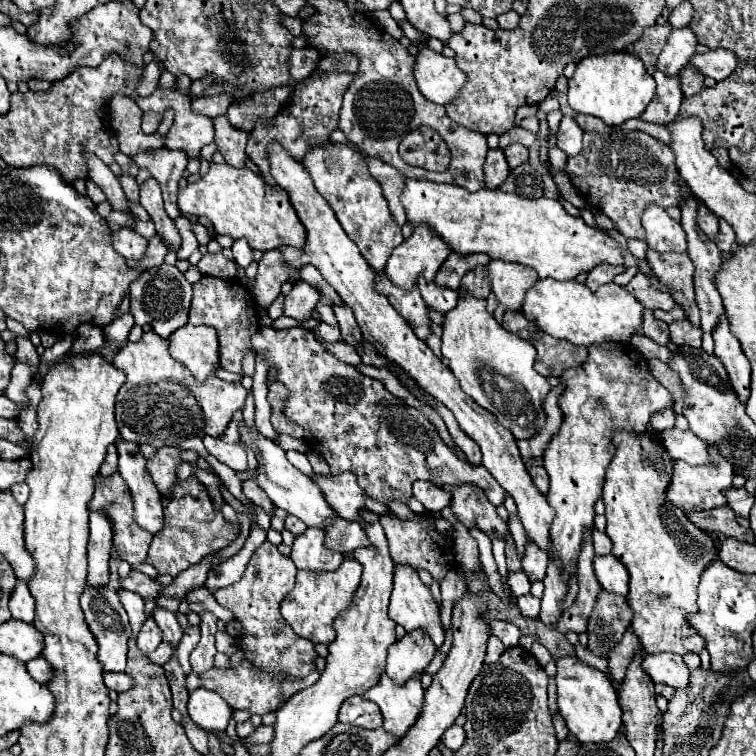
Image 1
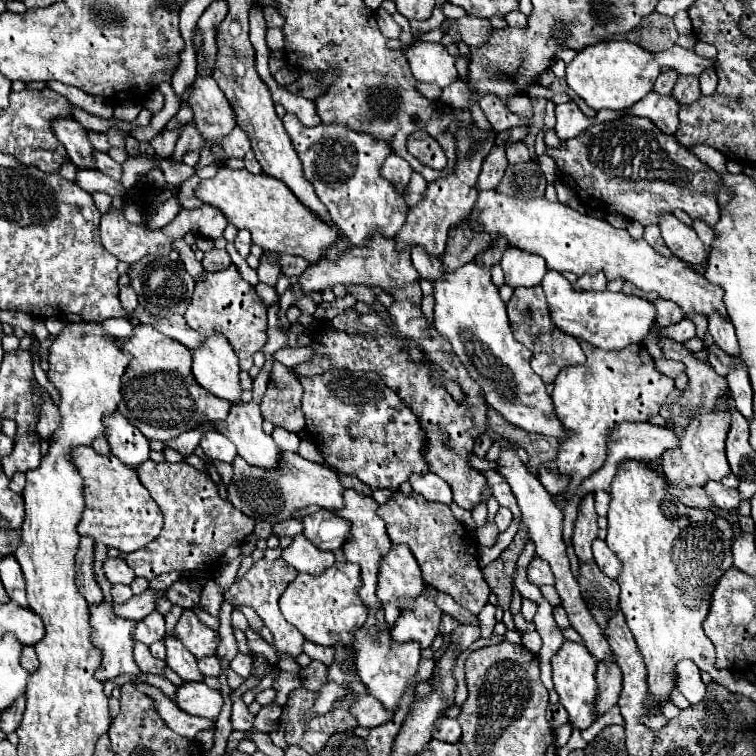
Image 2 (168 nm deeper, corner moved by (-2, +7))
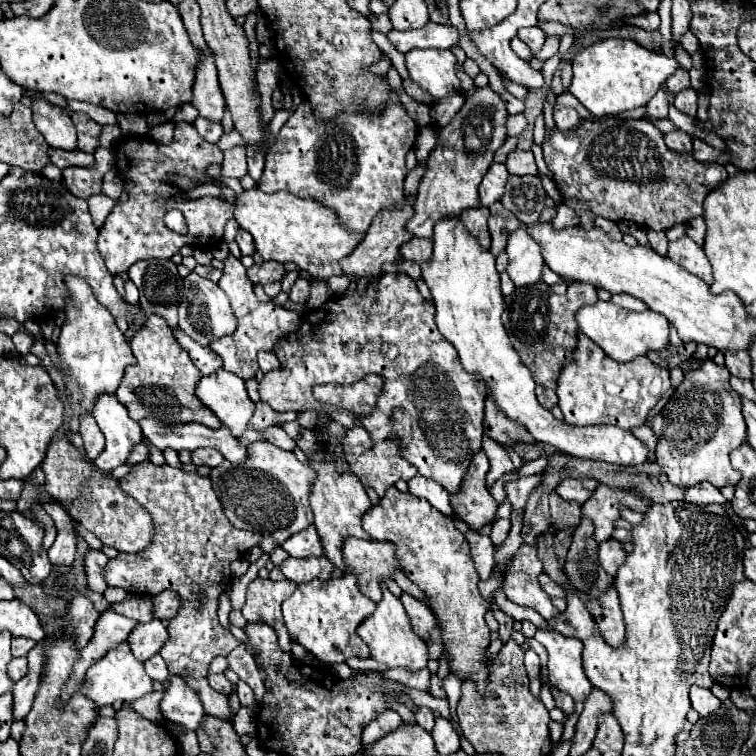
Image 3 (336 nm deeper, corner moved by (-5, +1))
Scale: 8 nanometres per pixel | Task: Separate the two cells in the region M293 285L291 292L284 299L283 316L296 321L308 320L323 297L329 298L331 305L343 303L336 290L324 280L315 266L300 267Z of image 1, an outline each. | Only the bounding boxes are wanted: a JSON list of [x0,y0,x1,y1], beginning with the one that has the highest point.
[[297,265,343,305],[283,277,322,321]]

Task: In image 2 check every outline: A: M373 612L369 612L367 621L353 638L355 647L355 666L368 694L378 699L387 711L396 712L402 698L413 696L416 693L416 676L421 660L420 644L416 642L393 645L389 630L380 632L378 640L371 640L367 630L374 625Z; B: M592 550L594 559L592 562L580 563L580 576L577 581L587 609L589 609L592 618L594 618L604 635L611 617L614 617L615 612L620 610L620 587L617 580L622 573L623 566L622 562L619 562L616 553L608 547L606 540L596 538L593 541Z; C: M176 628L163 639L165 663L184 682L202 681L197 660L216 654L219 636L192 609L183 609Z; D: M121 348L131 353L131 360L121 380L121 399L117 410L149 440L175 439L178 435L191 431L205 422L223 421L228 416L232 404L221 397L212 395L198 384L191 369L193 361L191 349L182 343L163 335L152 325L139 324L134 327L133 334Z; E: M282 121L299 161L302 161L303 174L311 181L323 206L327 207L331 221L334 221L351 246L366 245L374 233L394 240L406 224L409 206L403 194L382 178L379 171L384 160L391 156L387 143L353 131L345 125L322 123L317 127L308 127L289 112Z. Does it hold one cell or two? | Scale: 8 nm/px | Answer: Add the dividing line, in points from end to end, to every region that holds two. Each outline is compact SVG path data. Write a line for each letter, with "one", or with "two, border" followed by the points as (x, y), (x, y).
A: one
B: two, border (593, 559), (595, 564), (609, 578), (616, 580)
C: two, border (173, 632), (183, 646), (196, 660)
D: one
E: one

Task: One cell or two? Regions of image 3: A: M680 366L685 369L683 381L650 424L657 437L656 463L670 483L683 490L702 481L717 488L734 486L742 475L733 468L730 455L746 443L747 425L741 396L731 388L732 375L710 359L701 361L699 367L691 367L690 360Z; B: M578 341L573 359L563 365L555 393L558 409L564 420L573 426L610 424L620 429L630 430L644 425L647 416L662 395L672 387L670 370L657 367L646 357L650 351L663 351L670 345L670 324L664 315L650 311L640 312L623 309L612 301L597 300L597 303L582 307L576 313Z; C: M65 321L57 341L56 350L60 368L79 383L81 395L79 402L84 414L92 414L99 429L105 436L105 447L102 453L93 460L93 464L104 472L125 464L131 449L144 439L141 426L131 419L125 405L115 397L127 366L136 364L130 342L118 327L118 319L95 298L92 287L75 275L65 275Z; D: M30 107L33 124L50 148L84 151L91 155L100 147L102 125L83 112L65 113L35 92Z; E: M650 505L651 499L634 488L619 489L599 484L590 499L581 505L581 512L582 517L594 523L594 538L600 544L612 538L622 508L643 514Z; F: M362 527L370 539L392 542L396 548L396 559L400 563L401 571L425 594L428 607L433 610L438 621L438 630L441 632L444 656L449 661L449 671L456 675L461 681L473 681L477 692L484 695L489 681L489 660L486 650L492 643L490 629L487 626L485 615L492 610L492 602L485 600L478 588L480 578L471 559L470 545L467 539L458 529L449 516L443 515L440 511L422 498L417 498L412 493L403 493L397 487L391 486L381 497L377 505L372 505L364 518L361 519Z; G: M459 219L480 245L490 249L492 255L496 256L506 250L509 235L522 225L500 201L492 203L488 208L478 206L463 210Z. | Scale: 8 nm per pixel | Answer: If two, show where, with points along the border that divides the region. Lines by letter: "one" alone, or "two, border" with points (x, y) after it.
A: one
B: two, border (578, 330), (617, 361), (626, 362), (640, 355), (645, 356)
C: two, border (113, 394), (103, 393), (92, 404), (92, 413)
D: two, border (69, 114), (68, 116), (74, 124), (76, 132), (77, 149)
E: one
F: one
G: two, border (488, 208), (487, 228), (491, 240), (490, 248)

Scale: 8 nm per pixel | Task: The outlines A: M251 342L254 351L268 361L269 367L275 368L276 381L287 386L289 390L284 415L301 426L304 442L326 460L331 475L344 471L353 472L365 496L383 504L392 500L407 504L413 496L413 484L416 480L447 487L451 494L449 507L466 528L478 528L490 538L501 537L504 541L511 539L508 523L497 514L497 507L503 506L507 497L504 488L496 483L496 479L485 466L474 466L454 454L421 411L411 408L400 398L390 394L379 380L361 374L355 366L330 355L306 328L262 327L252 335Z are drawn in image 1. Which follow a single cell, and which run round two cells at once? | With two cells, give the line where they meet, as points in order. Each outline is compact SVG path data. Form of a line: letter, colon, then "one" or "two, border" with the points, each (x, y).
A: two, border (447, 487), (464, 482), (473, 483), (497, 506)

